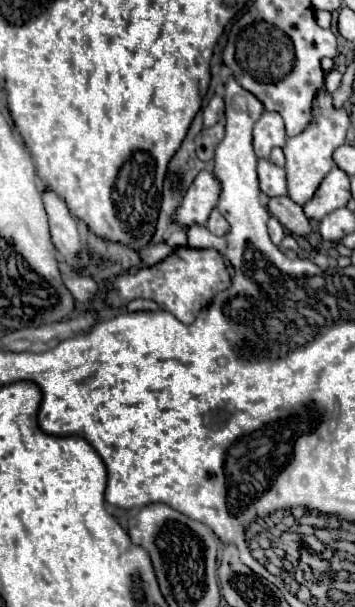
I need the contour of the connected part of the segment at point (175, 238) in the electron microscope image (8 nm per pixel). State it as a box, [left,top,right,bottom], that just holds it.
[165,230,187,248]

